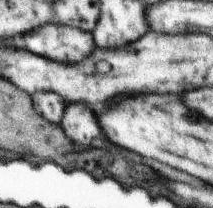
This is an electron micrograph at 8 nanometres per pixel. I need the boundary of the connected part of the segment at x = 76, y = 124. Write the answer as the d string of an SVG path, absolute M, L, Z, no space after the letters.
M69 103L61 121L65 135L77 145L89 145L95 137L101 135L97 115L85 103Z

